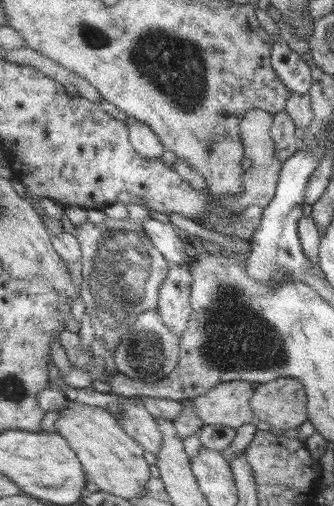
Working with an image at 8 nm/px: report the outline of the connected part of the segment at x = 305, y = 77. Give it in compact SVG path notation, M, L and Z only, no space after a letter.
M272 37L271 64L280 81L297 94L308 94L311 88L311 69L284 40Z

